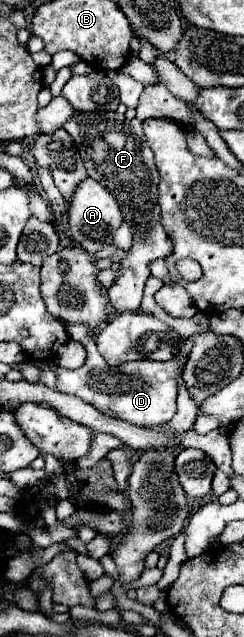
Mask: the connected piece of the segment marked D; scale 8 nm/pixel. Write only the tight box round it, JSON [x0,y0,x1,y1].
[57,323,177,427]

